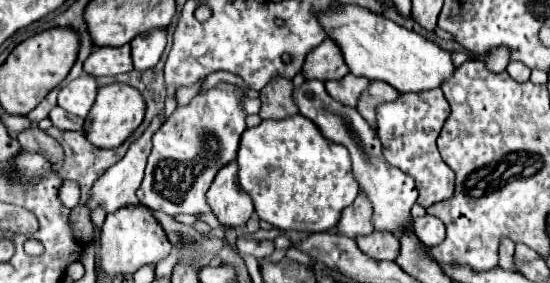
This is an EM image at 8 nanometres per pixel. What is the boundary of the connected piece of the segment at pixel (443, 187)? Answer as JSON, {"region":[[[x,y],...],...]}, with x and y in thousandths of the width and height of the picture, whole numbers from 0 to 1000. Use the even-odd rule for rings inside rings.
{"region":[[[800,314],[735,329],[720,357],[702,357],[684,371],[684,463],[695,498],[698,555],[713,590],[724,590],[756,640],[756,668],[760,668],[756,717],[767,724],[771,739],[825,689],[829,618],[804,569],[793,519],[793,491],[815,406],[818,406],[818,371]]]}

